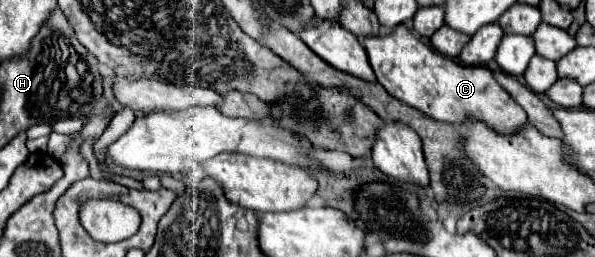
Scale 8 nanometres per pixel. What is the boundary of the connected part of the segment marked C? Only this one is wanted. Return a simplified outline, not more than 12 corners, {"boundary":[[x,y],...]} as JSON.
{"boundary":[[404,24],[362,46],[390,96],[440,122],[526,124],[488,68]]}

